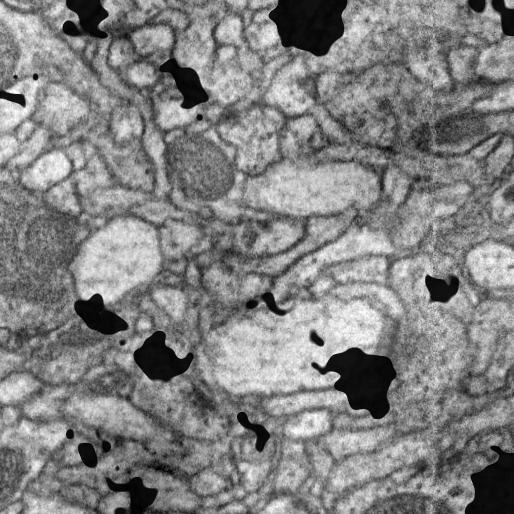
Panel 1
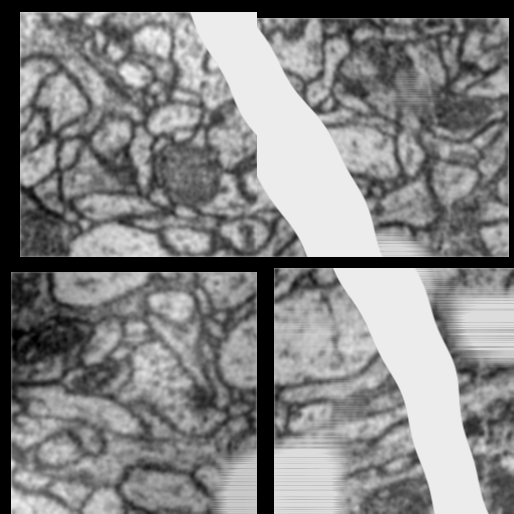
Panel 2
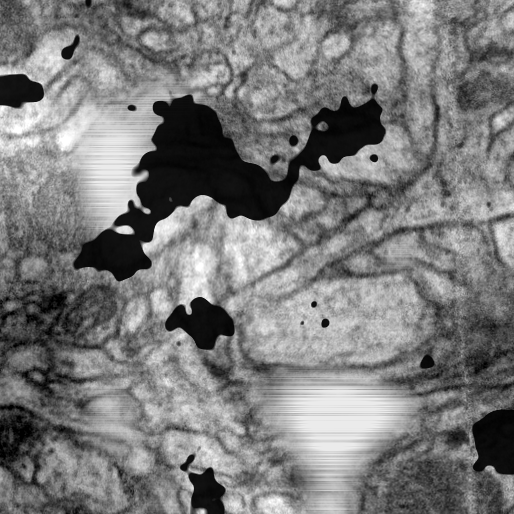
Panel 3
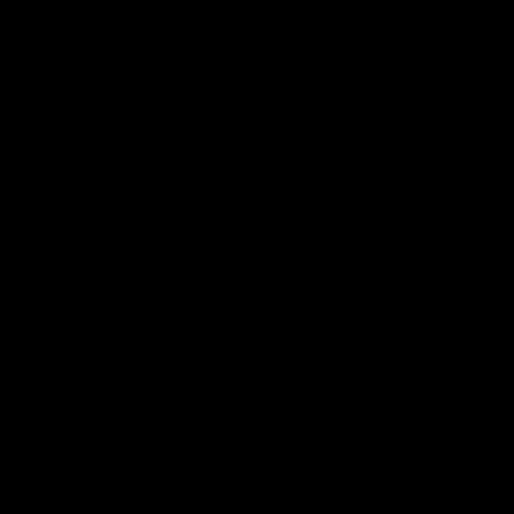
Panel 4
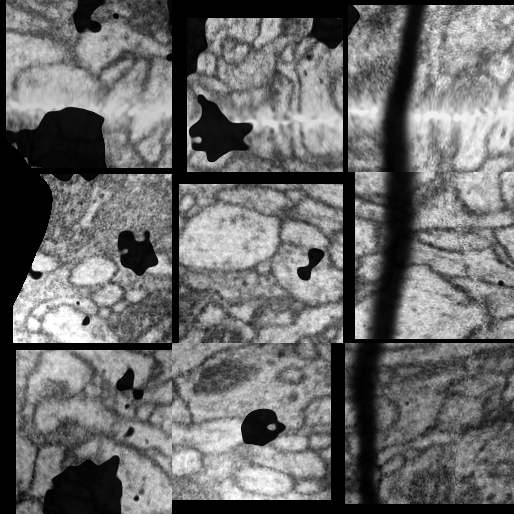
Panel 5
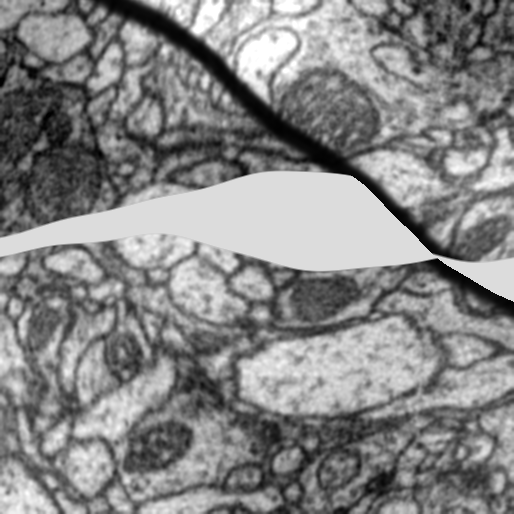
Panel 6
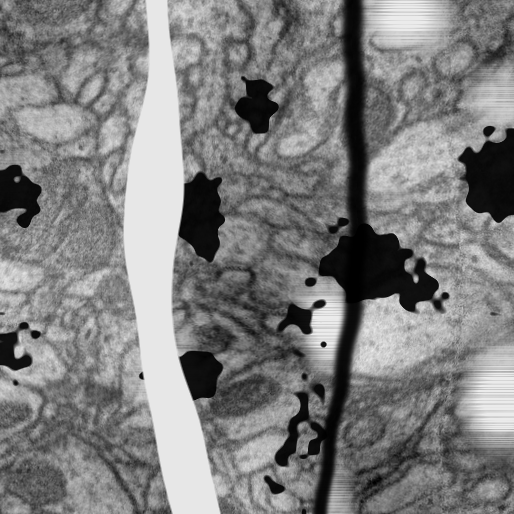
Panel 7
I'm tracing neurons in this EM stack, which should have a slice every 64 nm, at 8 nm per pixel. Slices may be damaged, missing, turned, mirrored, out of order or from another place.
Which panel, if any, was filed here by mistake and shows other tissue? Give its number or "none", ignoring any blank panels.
none

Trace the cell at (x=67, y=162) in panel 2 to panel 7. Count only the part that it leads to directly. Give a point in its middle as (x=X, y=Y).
(x=200, y=0)

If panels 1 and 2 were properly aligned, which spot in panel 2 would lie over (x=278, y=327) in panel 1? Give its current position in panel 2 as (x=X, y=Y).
(x=289, y=317)

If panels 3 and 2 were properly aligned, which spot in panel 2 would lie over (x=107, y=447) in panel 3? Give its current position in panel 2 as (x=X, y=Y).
(x=69, y=492)

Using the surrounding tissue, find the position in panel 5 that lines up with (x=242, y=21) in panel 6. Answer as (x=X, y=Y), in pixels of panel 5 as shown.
(x=297, y=35)

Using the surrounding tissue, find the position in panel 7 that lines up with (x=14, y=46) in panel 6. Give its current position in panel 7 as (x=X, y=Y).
(x=9, y=135)

